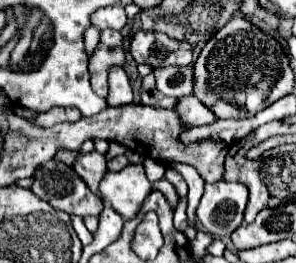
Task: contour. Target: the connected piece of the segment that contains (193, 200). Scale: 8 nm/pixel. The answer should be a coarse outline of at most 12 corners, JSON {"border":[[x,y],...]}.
{"border":[[167,165],[176,169],[188,185],[188,222],[199,228],[195,216],[205,181],[190,165]]}

